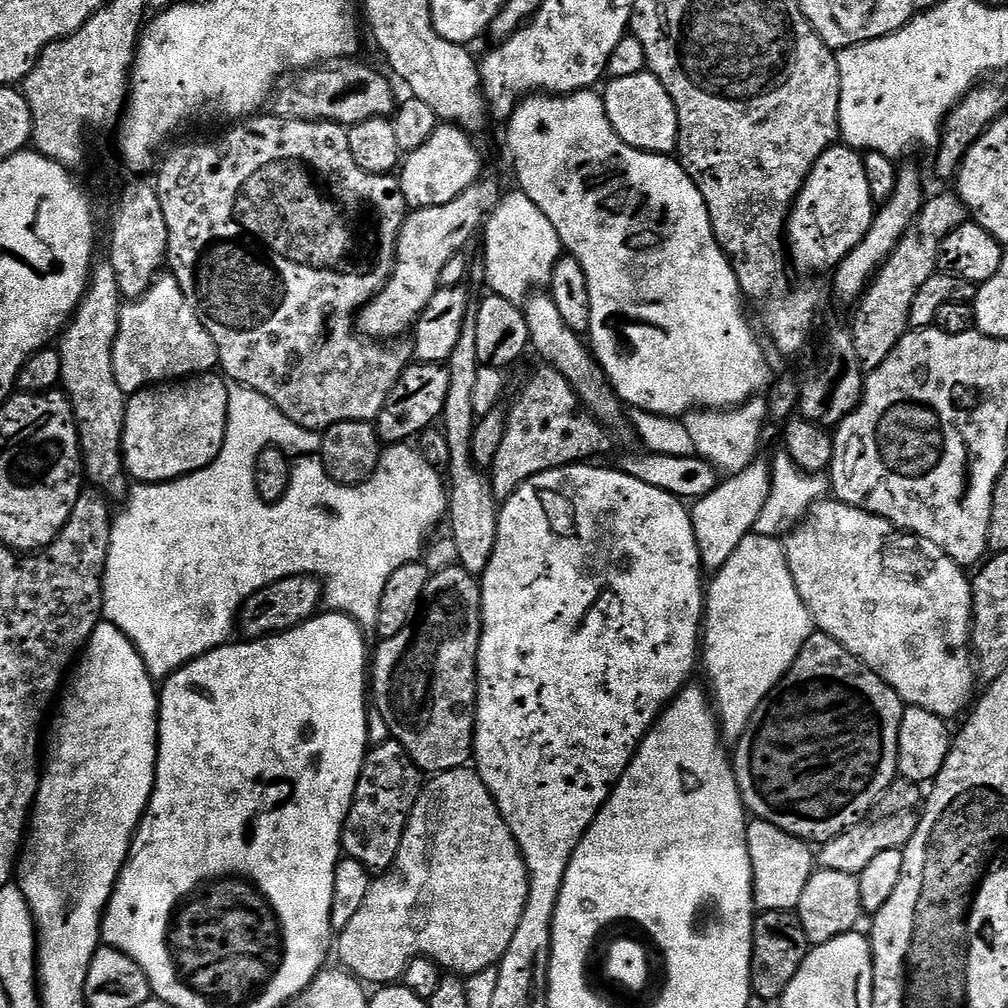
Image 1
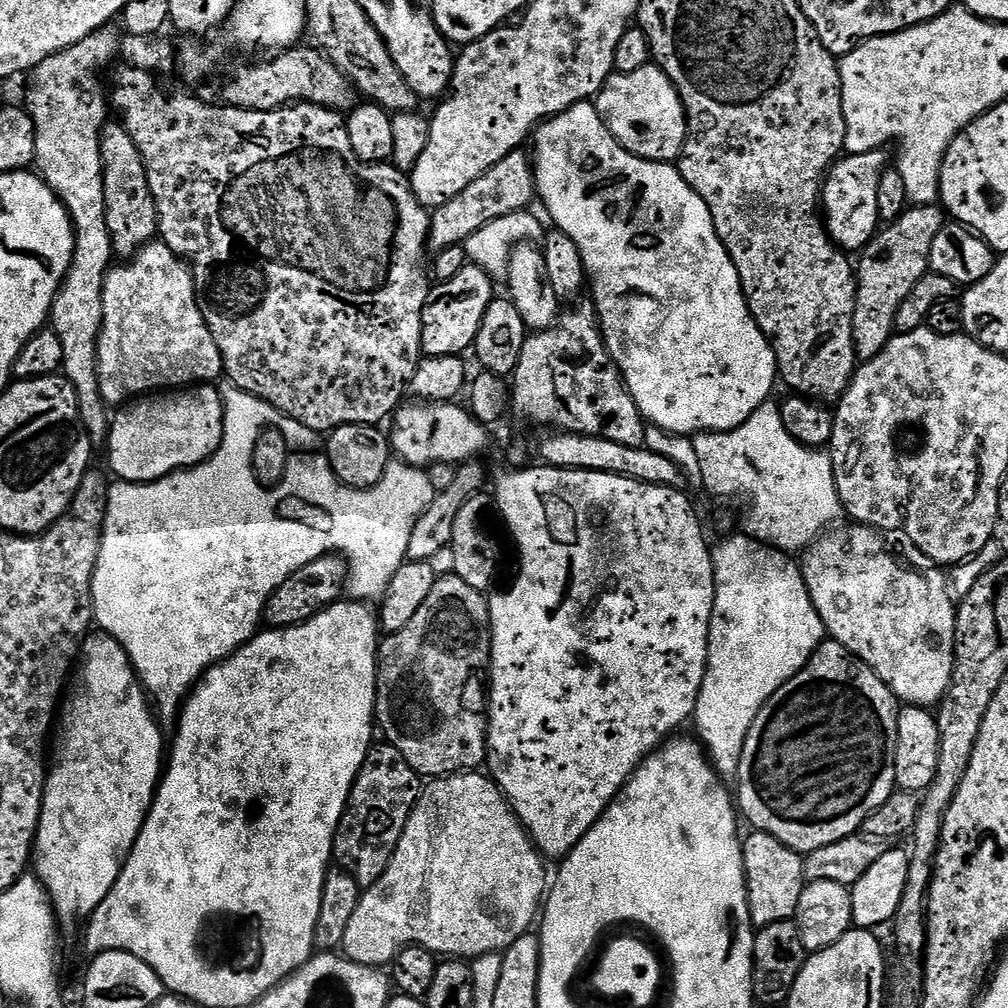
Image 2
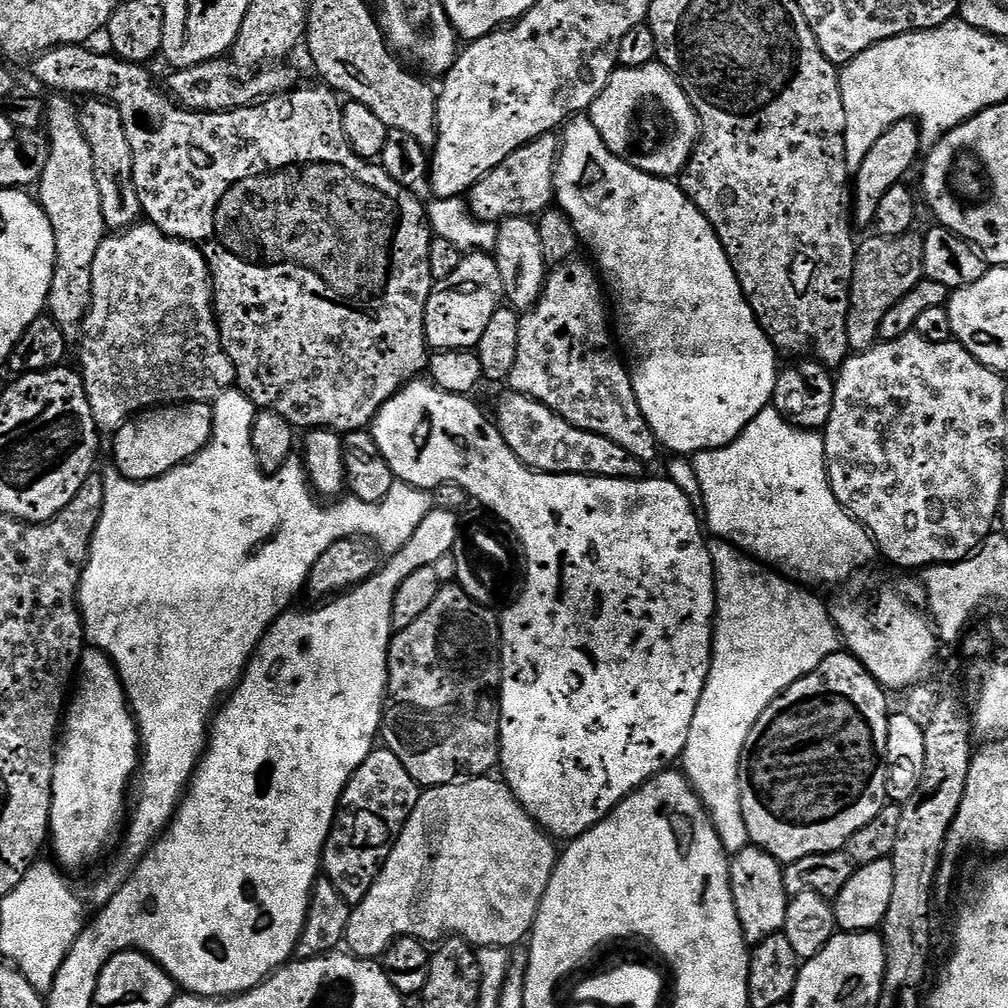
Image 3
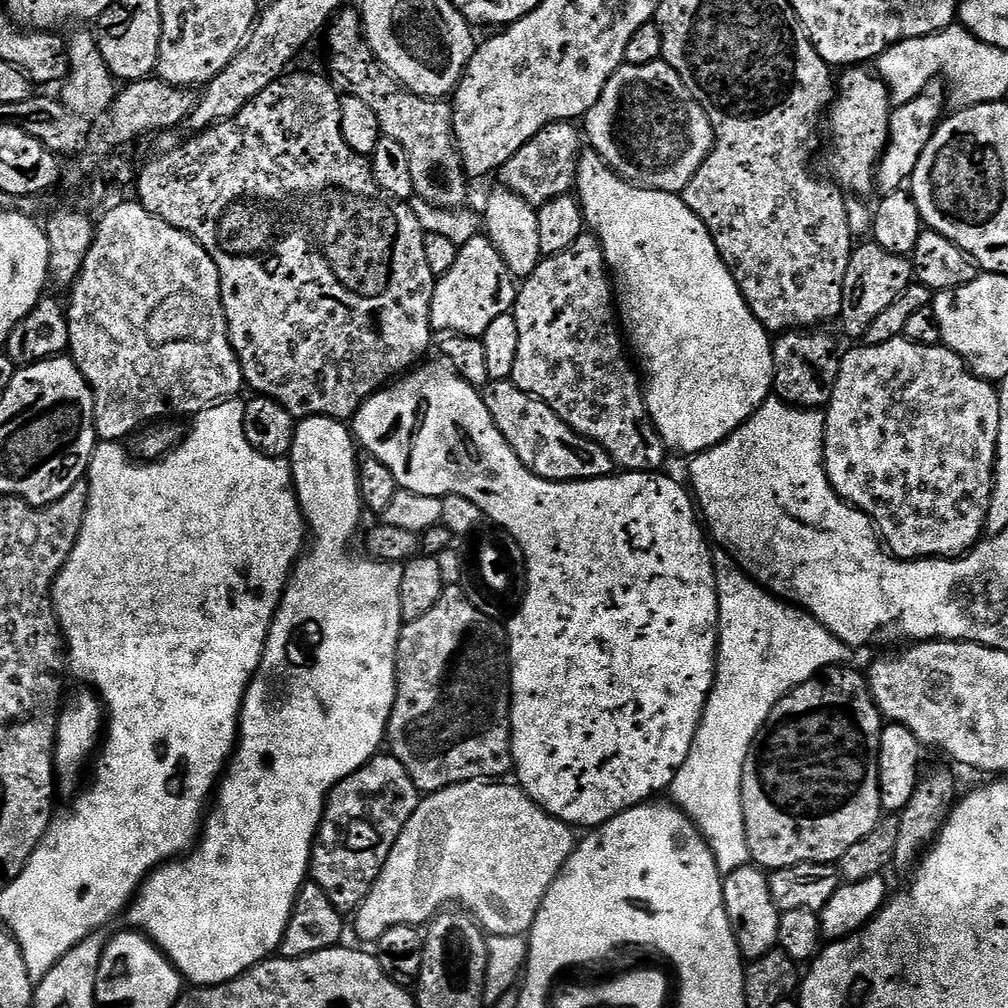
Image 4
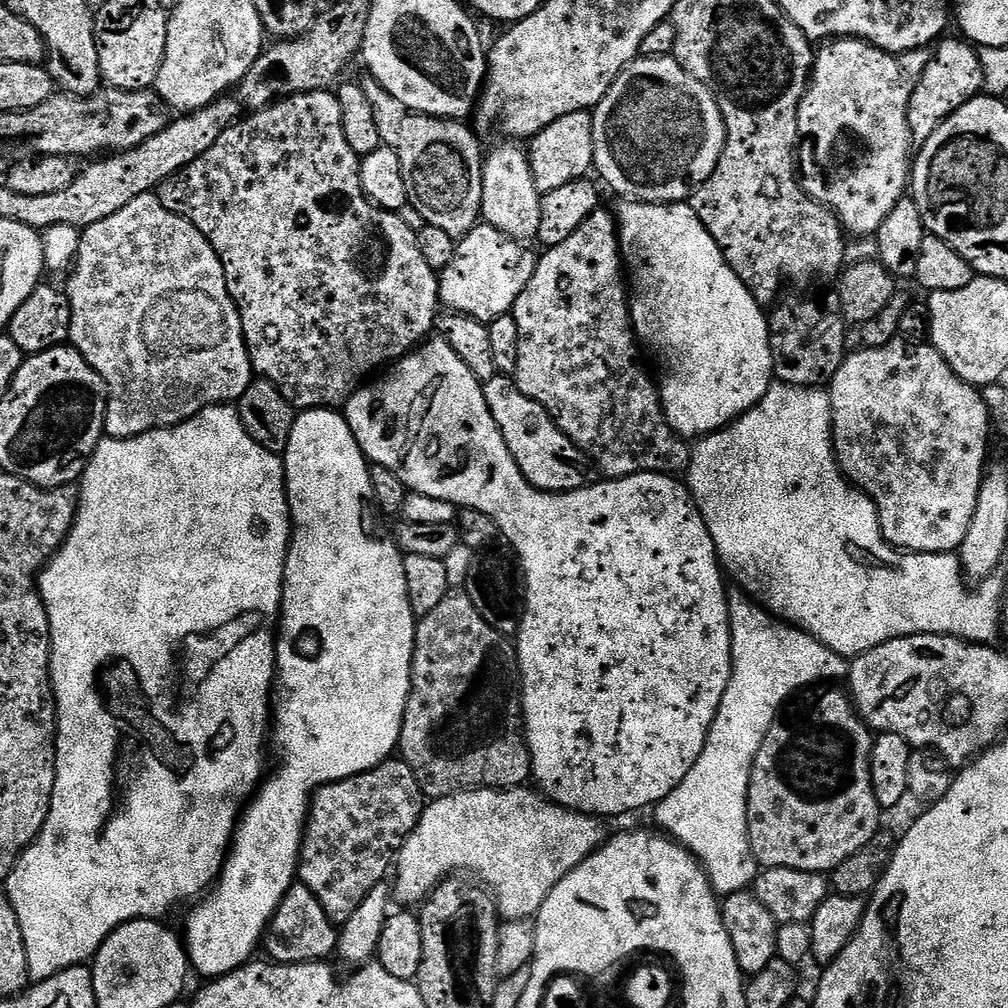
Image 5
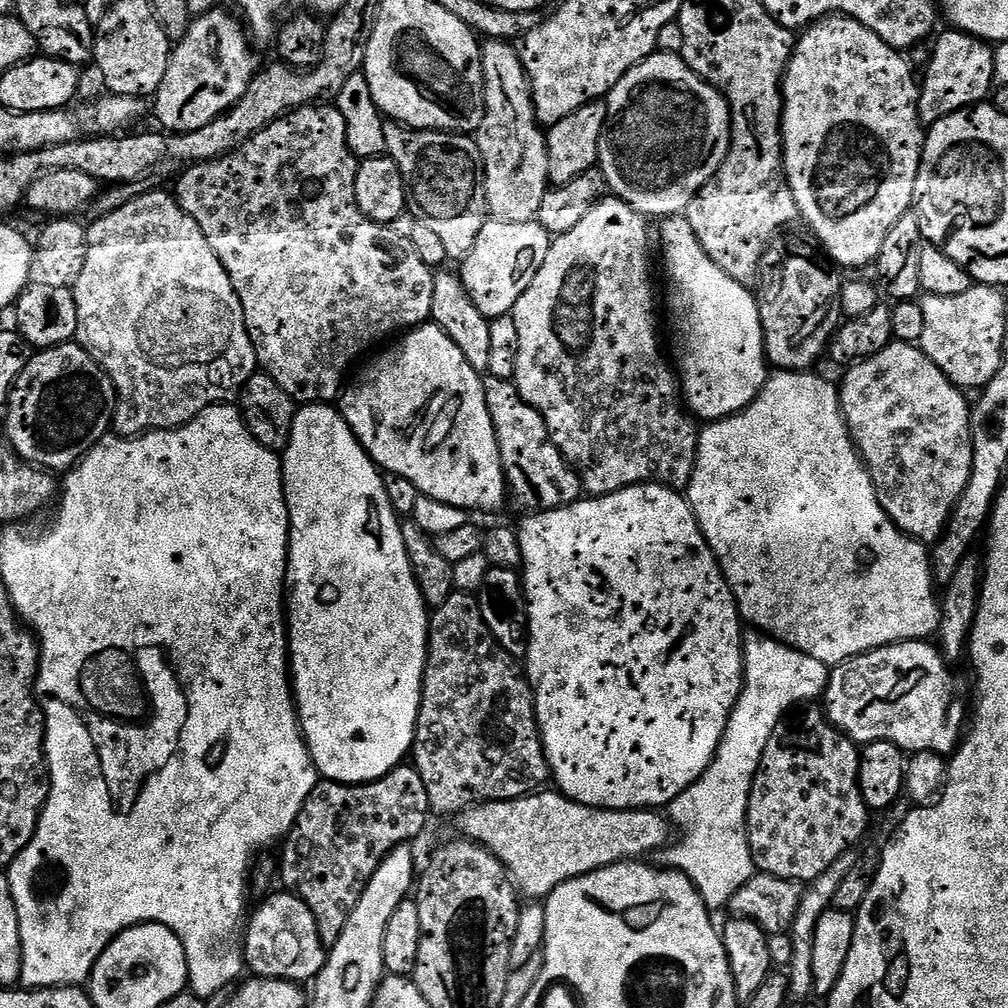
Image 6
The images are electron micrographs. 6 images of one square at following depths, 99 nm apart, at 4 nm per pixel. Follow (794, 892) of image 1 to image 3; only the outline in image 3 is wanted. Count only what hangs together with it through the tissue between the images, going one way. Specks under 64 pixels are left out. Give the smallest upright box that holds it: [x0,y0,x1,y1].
[728,846,790,946]

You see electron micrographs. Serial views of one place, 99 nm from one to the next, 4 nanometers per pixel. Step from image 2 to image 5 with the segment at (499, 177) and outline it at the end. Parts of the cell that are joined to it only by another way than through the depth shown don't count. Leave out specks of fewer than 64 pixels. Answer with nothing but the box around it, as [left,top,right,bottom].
[527,112,594,194]

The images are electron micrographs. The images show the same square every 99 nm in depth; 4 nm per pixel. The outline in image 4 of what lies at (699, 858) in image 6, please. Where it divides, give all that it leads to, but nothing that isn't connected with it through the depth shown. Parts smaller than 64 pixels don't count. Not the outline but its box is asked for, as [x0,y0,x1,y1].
[670,550,854,874]

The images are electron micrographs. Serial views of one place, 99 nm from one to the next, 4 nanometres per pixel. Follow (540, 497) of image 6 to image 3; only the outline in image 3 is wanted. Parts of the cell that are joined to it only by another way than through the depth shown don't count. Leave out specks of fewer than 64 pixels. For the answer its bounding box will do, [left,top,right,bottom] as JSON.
[494,390,645,480]

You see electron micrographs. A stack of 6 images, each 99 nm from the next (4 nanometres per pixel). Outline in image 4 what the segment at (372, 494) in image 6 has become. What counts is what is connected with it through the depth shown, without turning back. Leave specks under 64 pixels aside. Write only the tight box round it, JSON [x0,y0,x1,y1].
[126,416,405,986]

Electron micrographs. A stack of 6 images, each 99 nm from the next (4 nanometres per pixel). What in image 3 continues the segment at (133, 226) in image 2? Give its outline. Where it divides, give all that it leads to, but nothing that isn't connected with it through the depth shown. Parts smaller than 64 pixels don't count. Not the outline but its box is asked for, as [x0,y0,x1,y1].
[79,98,142,230]

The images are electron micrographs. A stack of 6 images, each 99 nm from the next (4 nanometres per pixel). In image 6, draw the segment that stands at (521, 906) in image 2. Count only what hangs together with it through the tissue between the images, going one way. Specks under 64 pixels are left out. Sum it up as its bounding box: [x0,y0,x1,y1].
[459,790,670,902]

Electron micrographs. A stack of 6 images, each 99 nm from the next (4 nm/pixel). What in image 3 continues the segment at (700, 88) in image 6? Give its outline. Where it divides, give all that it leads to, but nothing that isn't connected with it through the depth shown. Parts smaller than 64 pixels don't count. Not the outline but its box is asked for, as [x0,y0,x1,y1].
[590,62,700,177]

